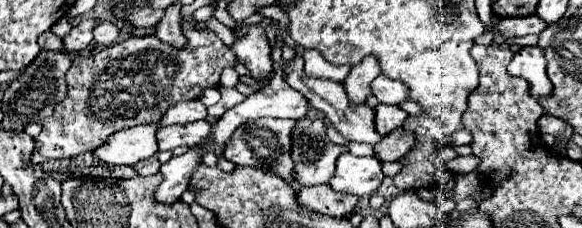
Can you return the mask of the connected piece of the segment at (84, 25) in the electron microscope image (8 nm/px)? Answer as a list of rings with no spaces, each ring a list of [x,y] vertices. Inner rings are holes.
[[[83,20],[81,24],[73,26],[71,32],[63,38],[63,52],[65,54],[75,54],[79,50],[83,50],[89,42],[91,42],[91,32],[95,28],[95,20]]]

